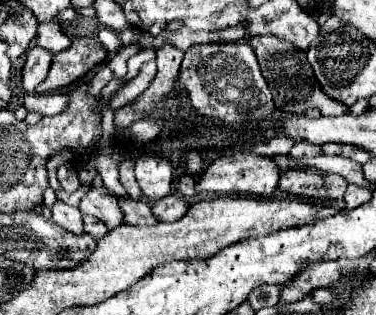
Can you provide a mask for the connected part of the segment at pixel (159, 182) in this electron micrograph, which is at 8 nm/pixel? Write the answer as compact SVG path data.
M141 155L135 163L135 177L143 195L153 203L171 193L173 183L173 167L163 157Z

